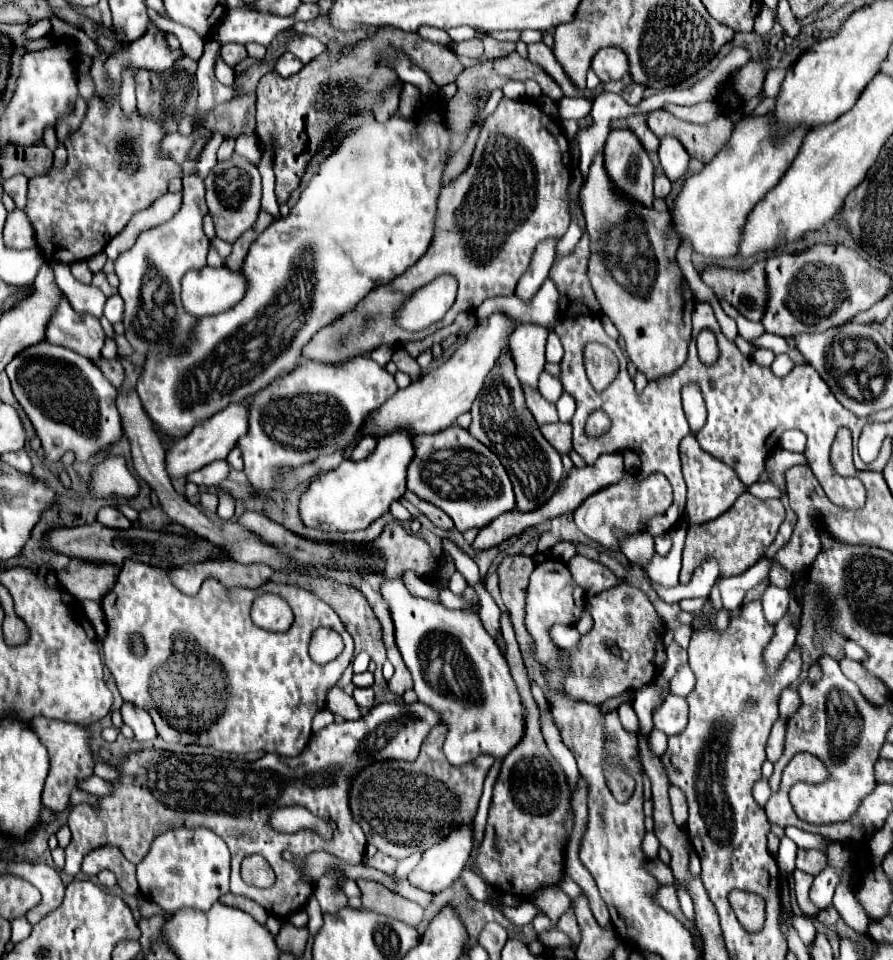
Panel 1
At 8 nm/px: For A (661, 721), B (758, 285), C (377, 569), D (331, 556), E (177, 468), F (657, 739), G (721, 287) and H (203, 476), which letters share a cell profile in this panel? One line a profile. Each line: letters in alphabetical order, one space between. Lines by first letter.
A
B G
C D
E
F
H

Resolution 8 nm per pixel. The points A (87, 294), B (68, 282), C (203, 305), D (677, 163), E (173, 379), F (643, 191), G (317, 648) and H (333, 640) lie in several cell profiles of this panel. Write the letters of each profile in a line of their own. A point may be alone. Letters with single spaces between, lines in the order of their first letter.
A B
C
D
E
F
G H

